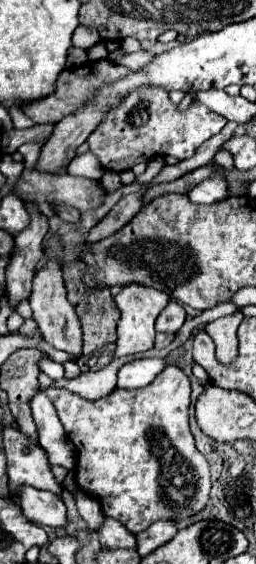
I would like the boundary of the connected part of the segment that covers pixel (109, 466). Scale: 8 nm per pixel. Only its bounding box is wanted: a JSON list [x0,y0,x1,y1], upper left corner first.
[40,363,210,533]

